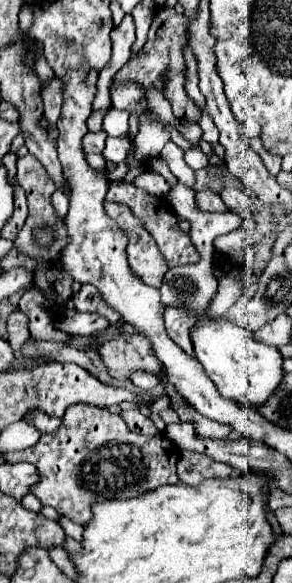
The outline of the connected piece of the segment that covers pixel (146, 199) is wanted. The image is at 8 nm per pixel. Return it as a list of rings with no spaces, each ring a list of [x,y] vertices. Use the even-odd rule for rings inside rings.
[[[113,181],[109,183],[109,191],[107,191],[107,201],[111,203],[121,203],[121,205],[127,205],[133,213],[133,217],[137,217],[141,221],[141,225],[145,227],[145,231],[151,233],[151,237],[155,239],[163,259],[167,261],[167,267],[173,269],[177,265],[191,265],[191,263],[197,263],[199,261],[199,253],[195,249],[195,245],[191,243],[191,239],[181,233],[175,225],[175,215],[173,211],[167,207],[165,199],[159,199],[159,197],[153,197],[149,193],[145,193],[143,189],[135,187],[133,183],[121,183],[121,181]]]

